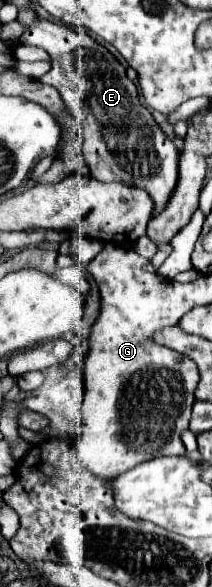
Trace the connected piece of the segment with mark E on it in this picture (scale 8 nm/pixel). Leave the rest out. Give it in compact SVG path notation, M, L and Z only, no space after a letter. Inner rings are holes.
M36 16L34 26L30 26L20 36L20 42L44 48L50 54L52 68L40 80L44 84L54 86L60 92L68 112L76 120L82 122L82 126L84 126L82 152L88 162L90 174L102 182L122 182L126 186L136 186L136 188L146 190L154 200L152 218L158 216L162 212L162 208L166 208L166 204L170 202L170 196L178 182L178 152L176 152L174 142L158 128L152 114L138 102L138 90L136 90L134 82L126 76L124 66L104 46L100 46L96 40L92 40L88 34L78 32L66 24L44 20L40 16Z

